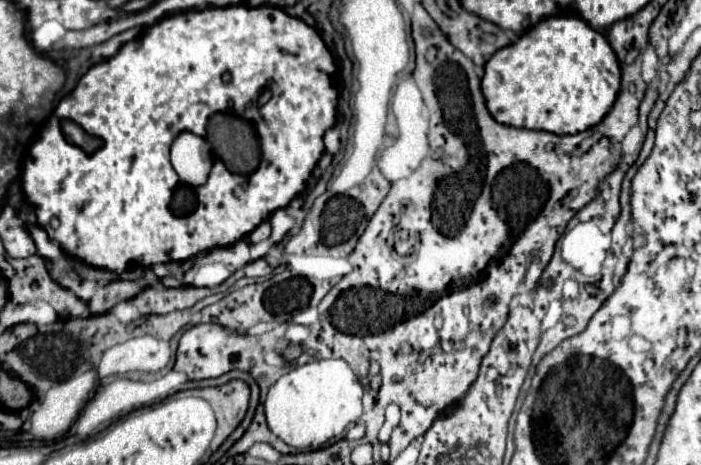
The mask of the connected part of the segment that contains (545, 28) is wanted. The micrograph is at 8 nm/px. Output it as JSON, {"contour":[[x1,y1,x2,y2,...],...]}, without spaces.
{"contour":[[549,17,519,37,517,43,499,49,485,65,481,81,489,113,503,125,549,131,555,135,581,133,597,123,611,111,621,87,621,67,613,59,609,41,593,31,583,19,577,17]]}

